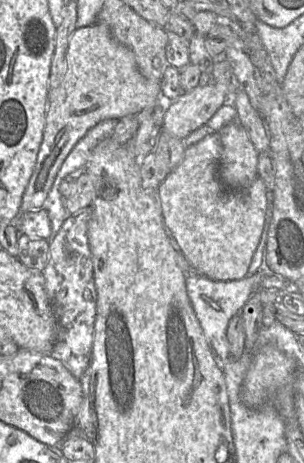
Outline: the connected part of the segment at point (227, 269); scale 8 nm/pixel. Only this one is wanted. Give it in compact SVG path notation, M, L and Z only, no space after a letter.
M218 132L207 134L203 139L186 148L181 161L158 187L157 194L161 203L164 225L191 269L210 280L232 281L247 276L263 231L267 195L265 184L259 176L245 189L231 190L225 186L218 174L221 154L222 143Z

